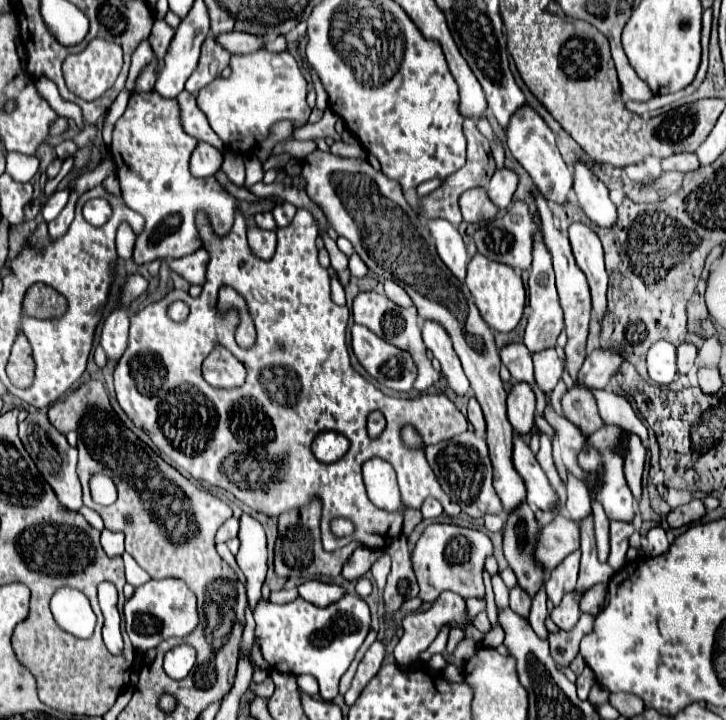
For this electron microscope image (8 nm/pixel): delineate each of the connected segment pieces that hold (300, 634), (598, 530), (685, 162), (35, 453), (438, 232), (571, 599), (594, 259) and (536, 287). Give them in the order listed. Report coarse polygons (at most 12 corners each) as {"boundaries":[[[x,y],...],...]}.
{"boundaries":[[[345,594],[327,608],[261,600],[255,636],[277,672],[315,676],[319,696],[371,628]],[[591,500],[595,516],[599,560],[609,556],[609,518],[599,502]],[[691,152],[673,154],[663,160],[663,170],[691,172],[699,158]],[[45,410],[19,422],[19,438],[57,500],[79,510],[77,448]],[[427,220],[437,252],[465,280],[467,248],[449,222]],[[565,594],[551,618],[561,630],[577,624],[583,594]],[[569,226],[577,266],[589,280],[595,322],[607,312],[601,240],[589,226]],[[535,234],[523,344],[553,348],[563,312],[551,254]]]}

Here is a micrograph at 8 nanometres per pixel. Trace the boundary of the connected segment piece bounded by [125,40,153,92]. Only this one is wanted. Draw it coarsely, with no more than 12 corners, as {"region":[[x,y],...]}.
{"region":[[143,40],[131,58],[127,92],[133,92],[139,74],[153,60],[149,42]]}

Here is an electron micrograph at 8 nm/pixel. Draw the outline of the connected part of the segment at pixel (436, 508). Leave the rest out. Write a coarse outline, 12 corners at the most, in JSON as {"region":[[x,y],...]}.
{"region":[[427,498],[421,506],[423,518],[439,516],[441,504]]}

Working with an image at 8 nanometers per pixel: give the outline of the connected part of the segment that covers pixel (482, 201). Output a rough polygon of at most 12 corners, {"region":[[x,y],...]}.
{"region":[[483,188],[461,194],[461,214],[469,224],[491,220],[497,206]]}

